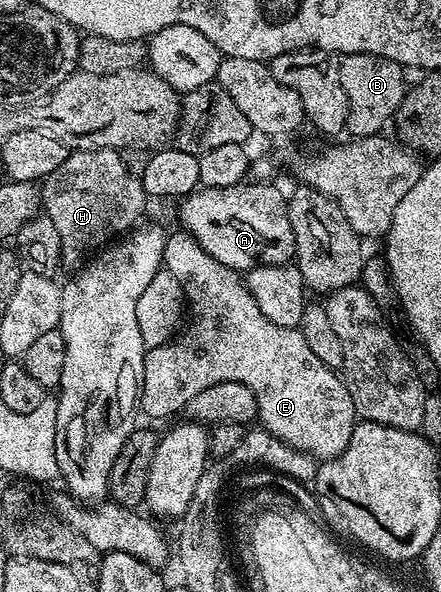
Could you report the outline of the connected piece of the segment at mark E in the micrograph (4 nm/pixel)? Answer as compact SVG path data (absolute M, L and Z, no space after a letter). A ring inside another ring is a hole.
M172 232L167 238L163 264L173 279L181 283L189 320L182 332L166 345L144 352L138 408L142 412L144 409L151 417L167 417L178 409L179 412L186 410L189 399L193 399L193 395L201 395L201 391L205 391L205 387L213 387L213 383L245 383L259 404L257 421L262 428L313 458L339 457L357 424L353 399L342 376L336 370L325 367L325 363L313 355L299 329L286 329L277 327L277 323L269 323L247 290L246 280L236 270L225 267L225 263L217 263L217 259L213 259L213 255L209 255L191 233L178 232Z

